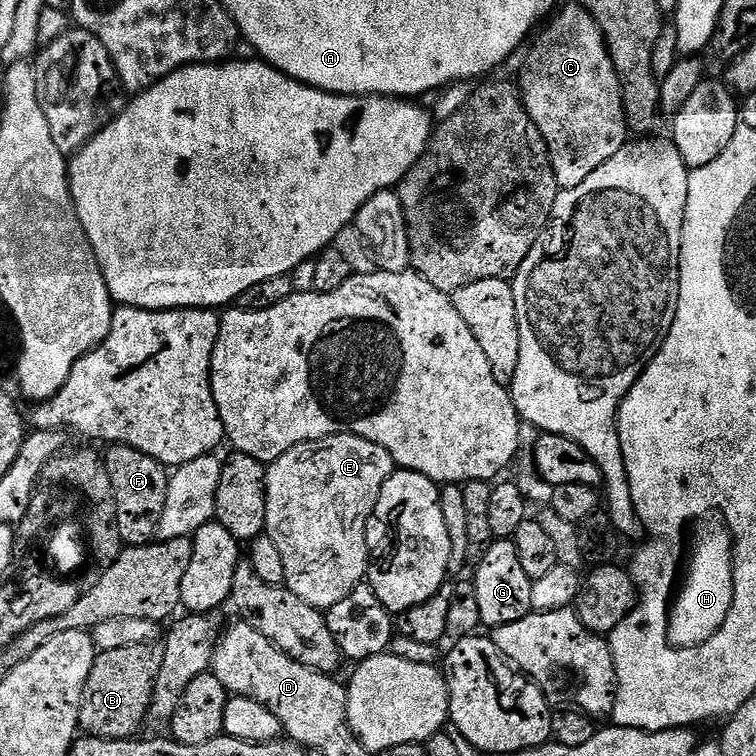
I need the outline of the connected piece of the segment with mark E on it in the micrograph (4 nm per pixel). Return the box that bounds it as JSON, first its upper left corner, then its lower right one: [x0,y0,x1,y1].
[264,432,397,610]

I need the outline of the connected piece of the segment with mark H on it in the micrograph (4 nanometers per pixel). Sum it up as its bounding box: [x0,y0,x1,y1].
[668,523,734,648]

